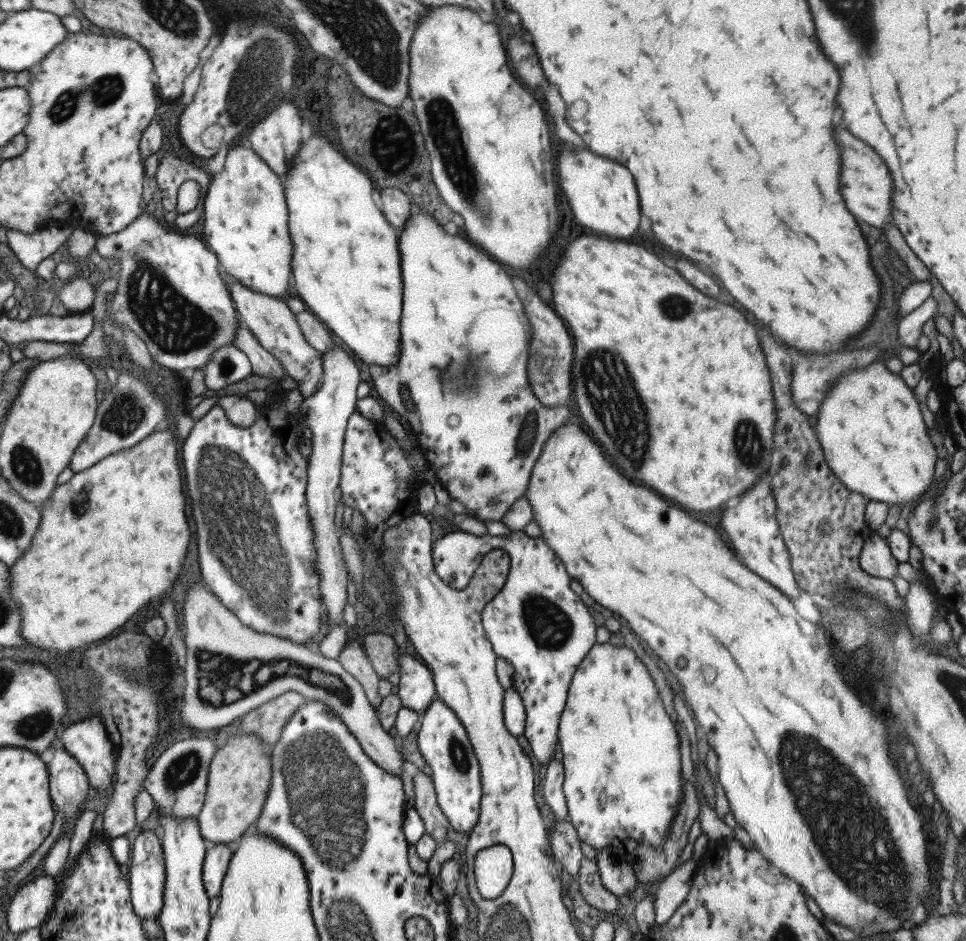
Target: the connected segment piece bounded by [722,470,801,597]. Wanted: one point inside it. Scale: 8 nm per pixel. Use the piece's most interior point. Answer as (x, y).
(752, 528)

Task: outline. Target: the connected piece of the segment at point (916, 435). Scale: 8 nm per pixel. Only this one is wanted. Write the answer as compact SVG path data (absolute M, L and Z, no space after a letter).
M874 362L862 370L848 370L844 376L840 375L829 386L816 418L816 438L826 462L849 491L857 492L870 501L903 506L918 502L920 496L932 486L936 447L931 443L932 438L925 427L917 396L901 376L892 374L882 362Z

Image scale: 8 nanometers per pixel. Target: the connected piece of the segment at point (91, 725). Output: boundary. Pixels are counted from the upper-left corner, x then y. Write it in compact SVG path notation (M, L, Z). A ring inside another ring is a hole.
M98 716L68 726L60 732L58 737L64 743L64 748L77 758L89 779L90 786L98 789L98 792L104 792L111 786L113 776L116 774L114 773L114 753L112 753L115 746L107 737L104 725Z

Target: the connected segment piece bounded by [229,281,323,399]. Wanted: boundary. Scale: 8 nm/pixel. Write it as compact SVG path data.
M236 281L229 286L230 299L234 301L239 320L252 331L260 344L275 356L285 368L286 373L300 382L299 391L304 399L312 396L321 384L323 375L323 353L310 346L297 325L295 315L283 300L272 298L244 286Z

